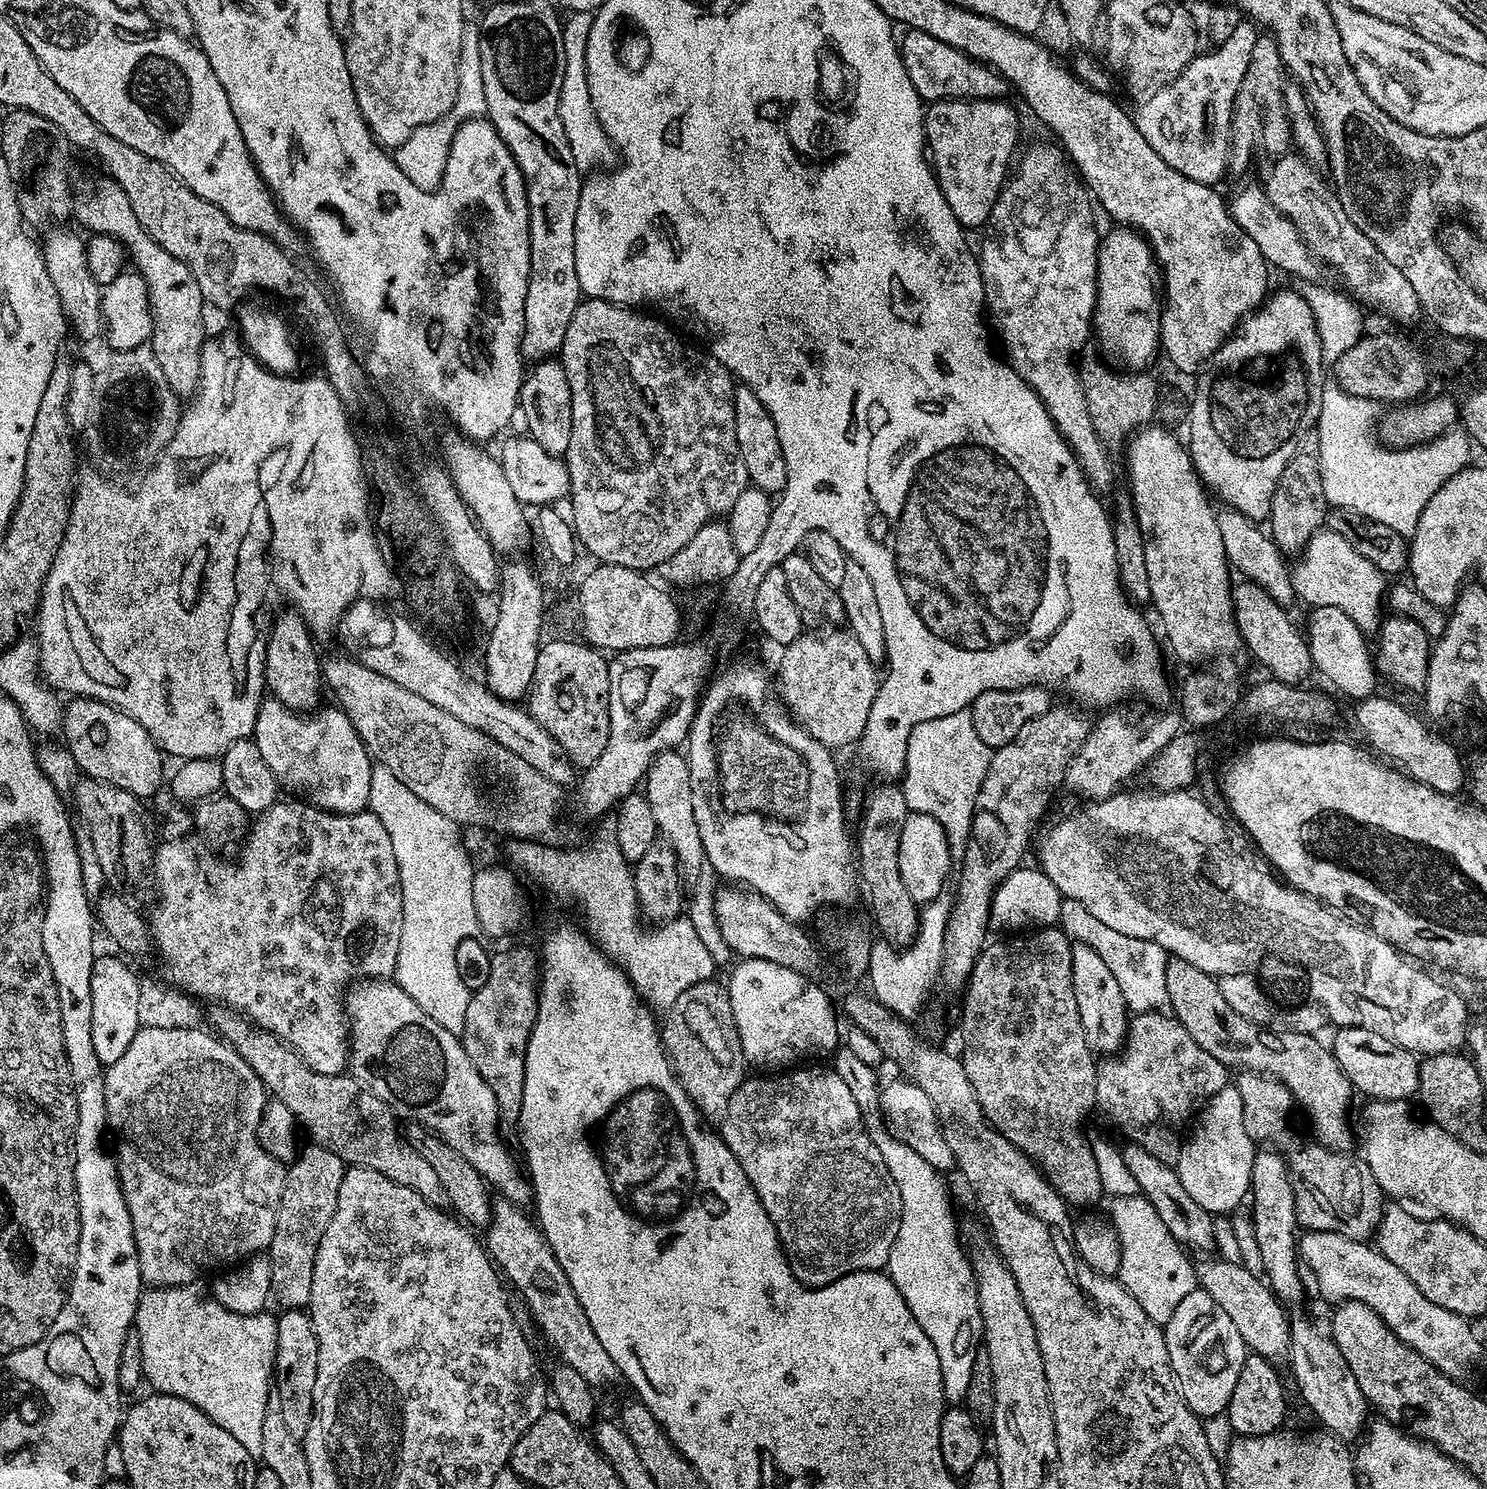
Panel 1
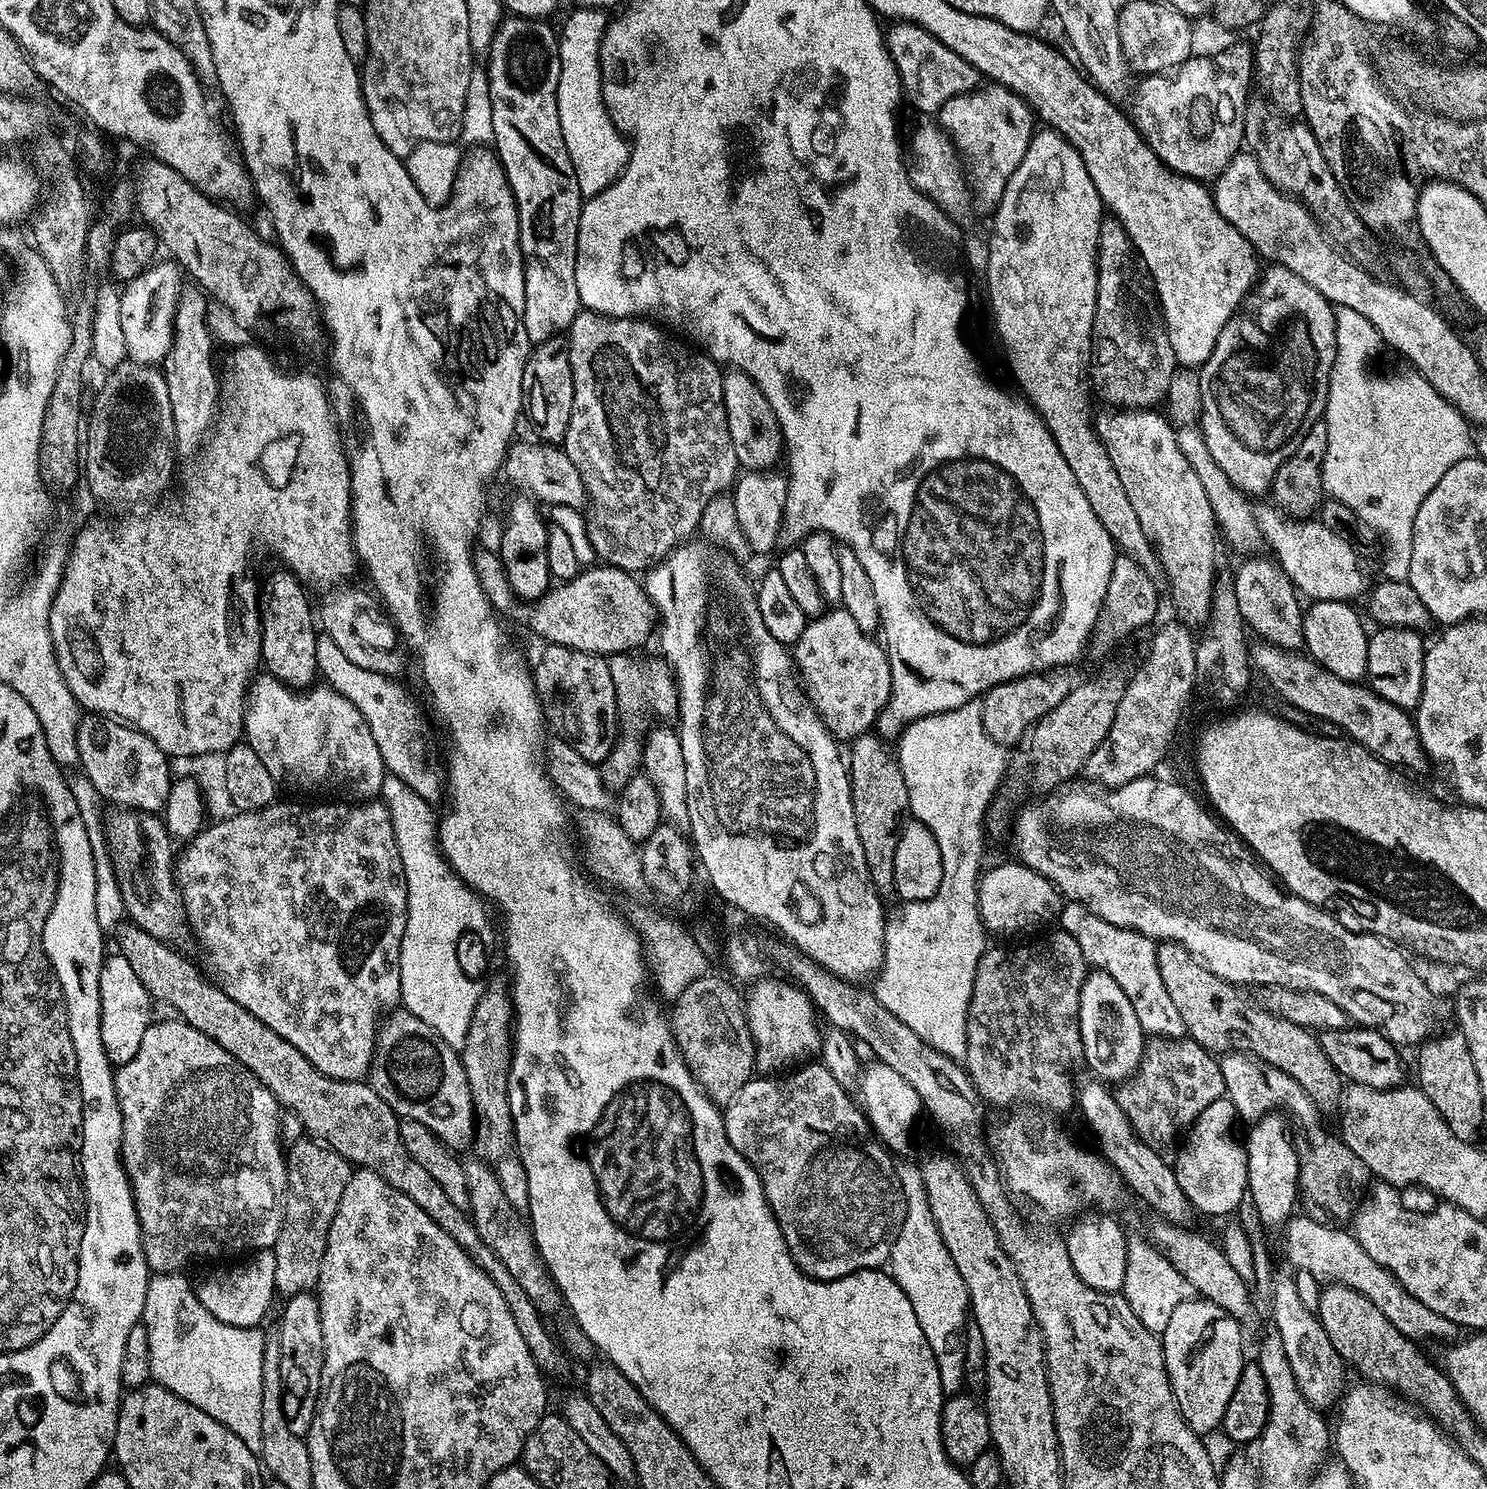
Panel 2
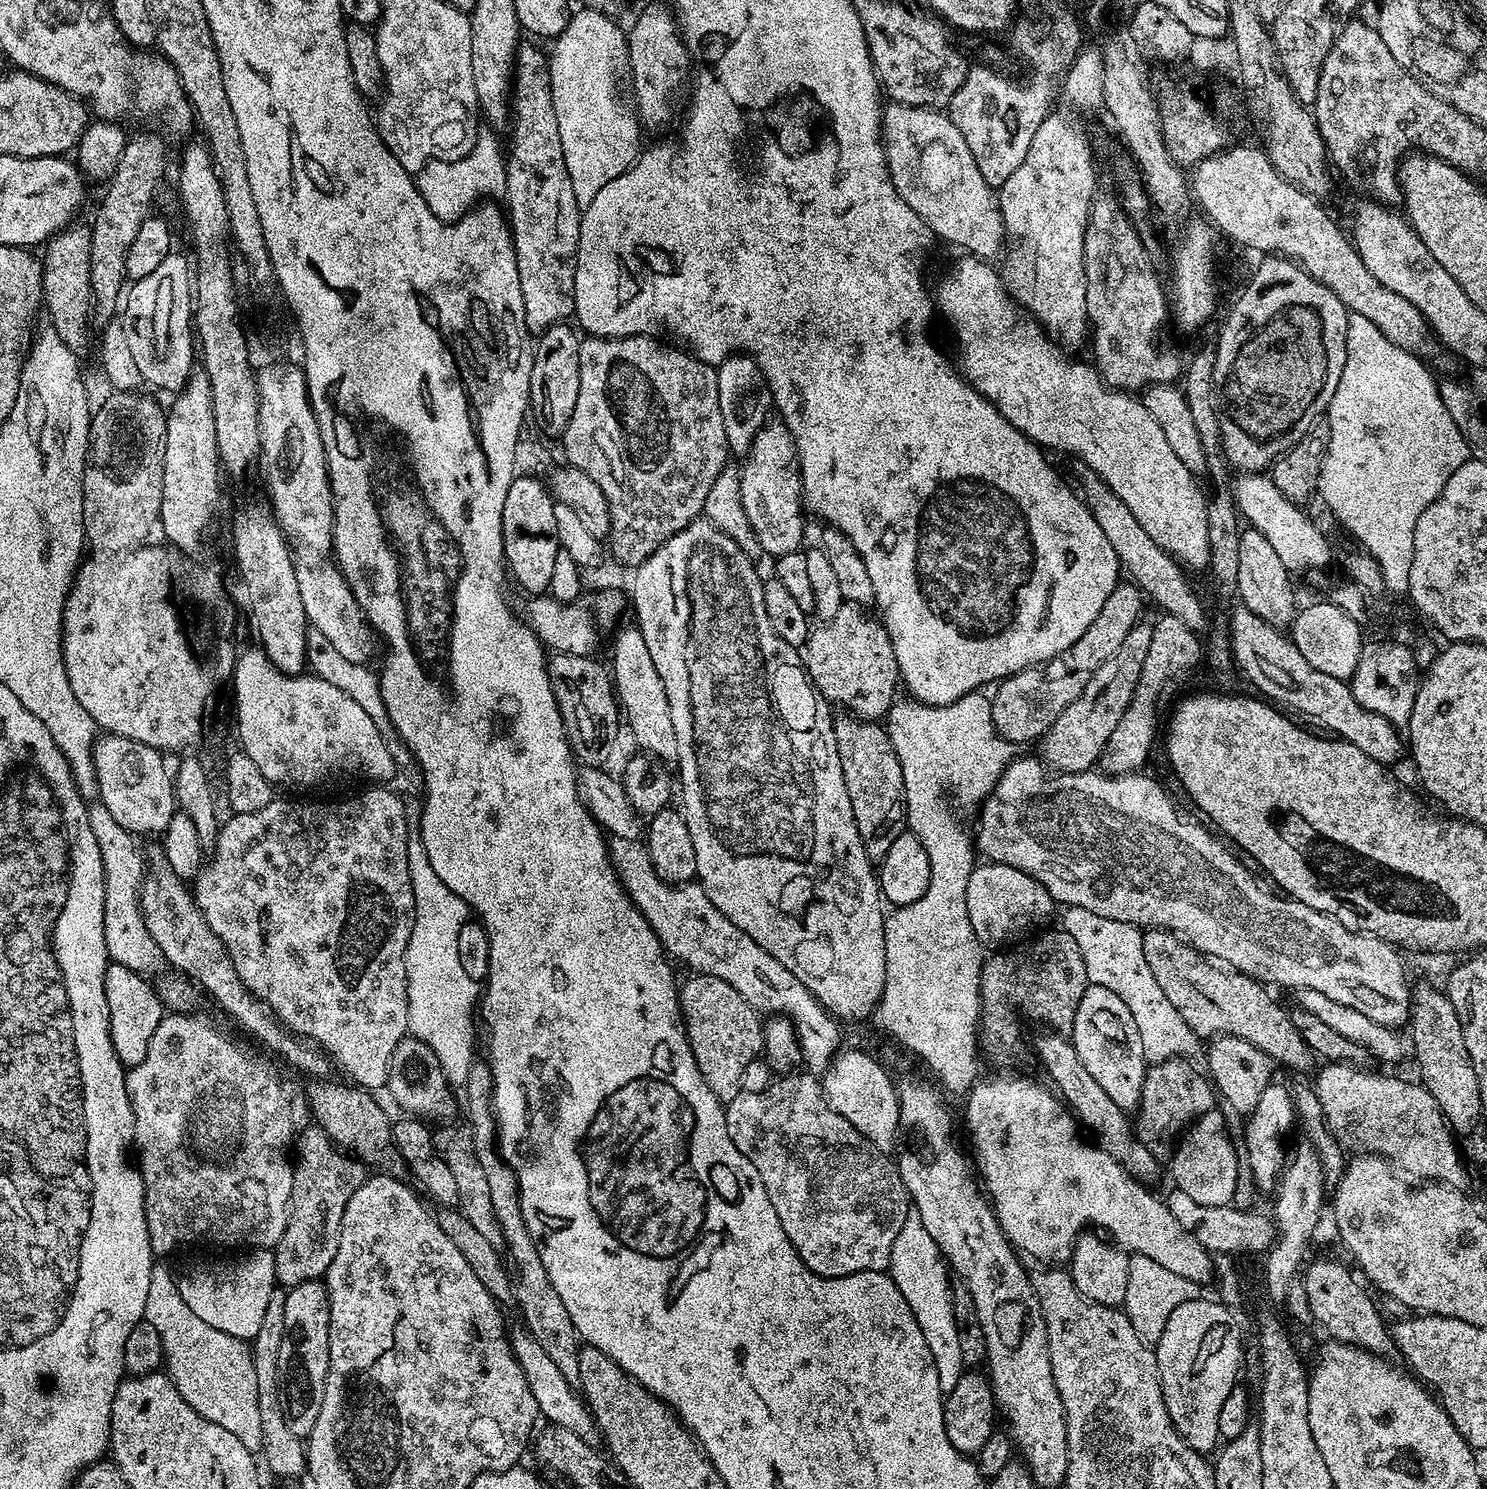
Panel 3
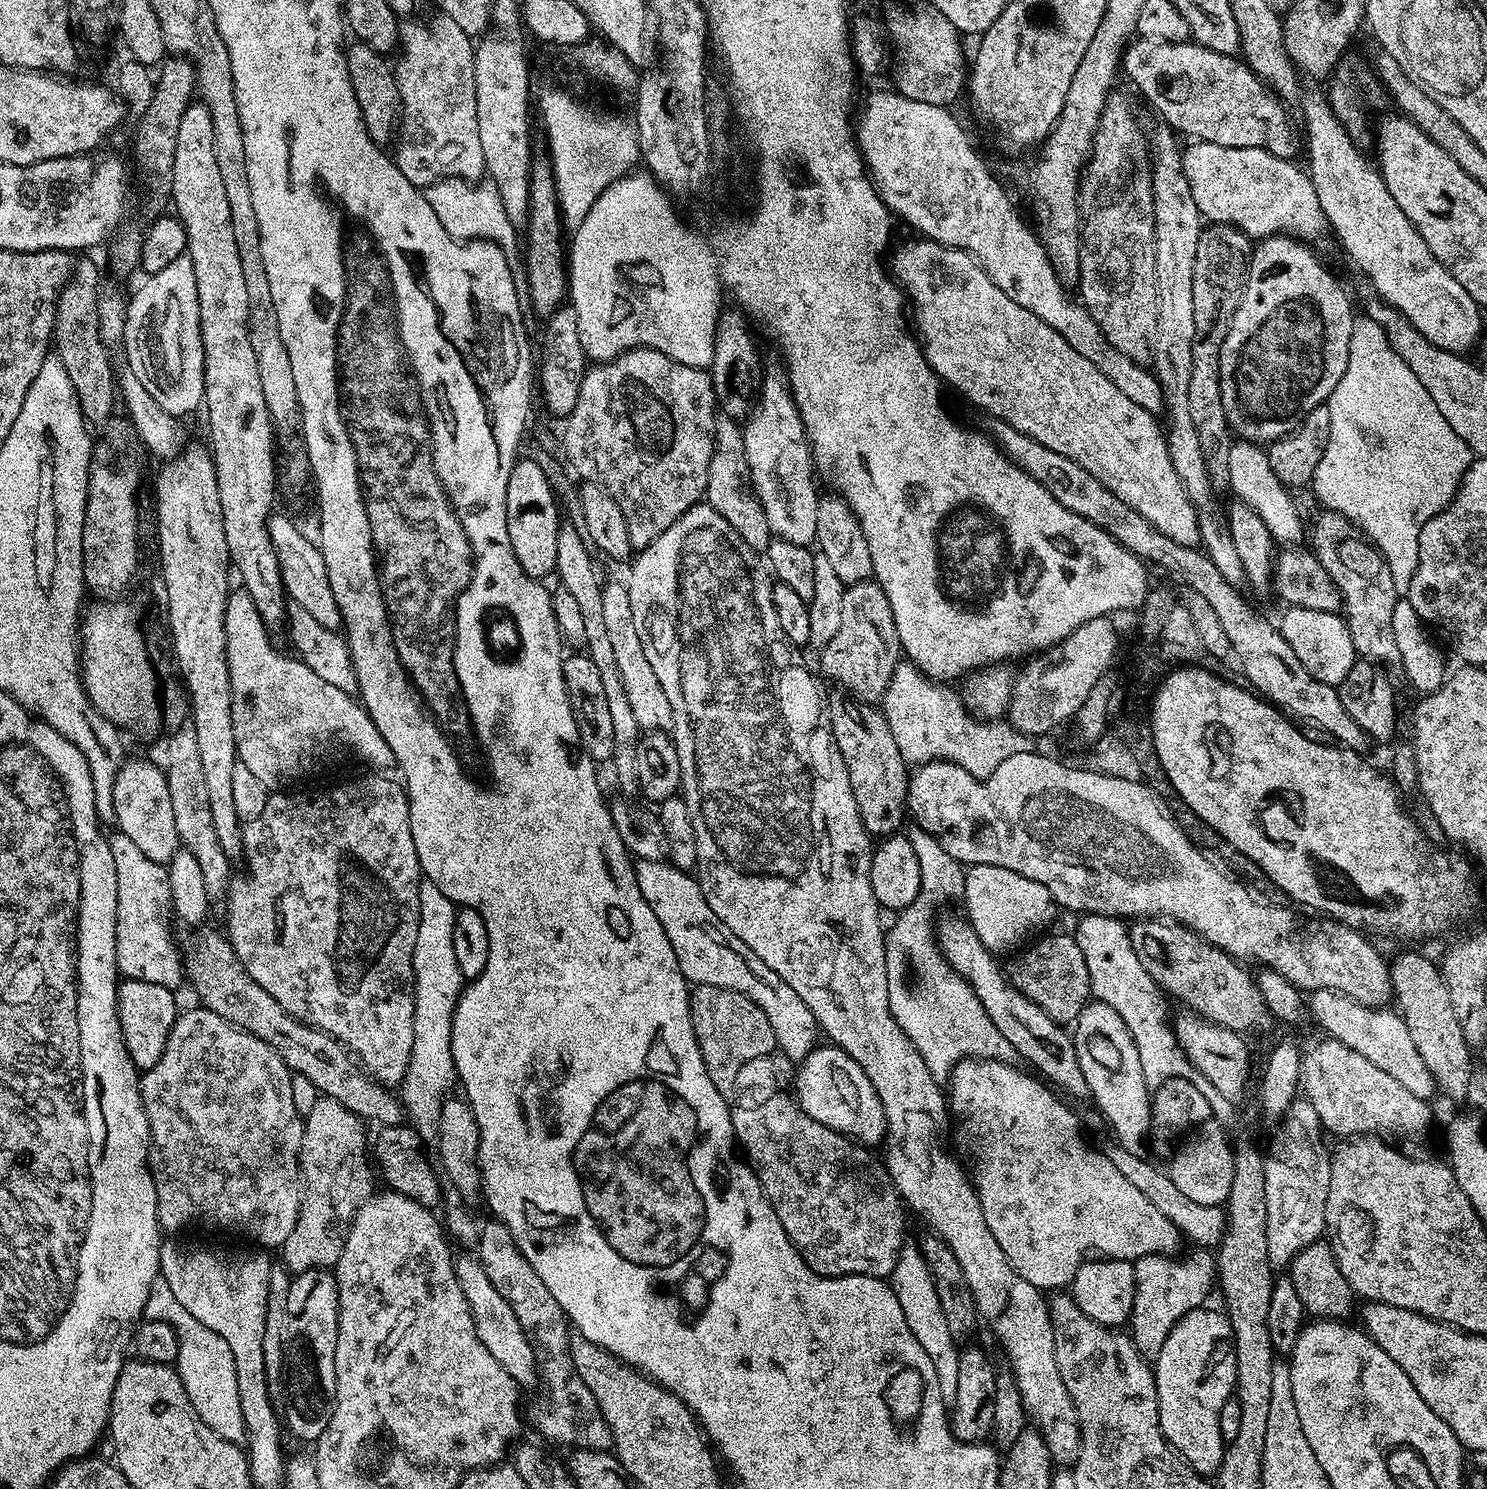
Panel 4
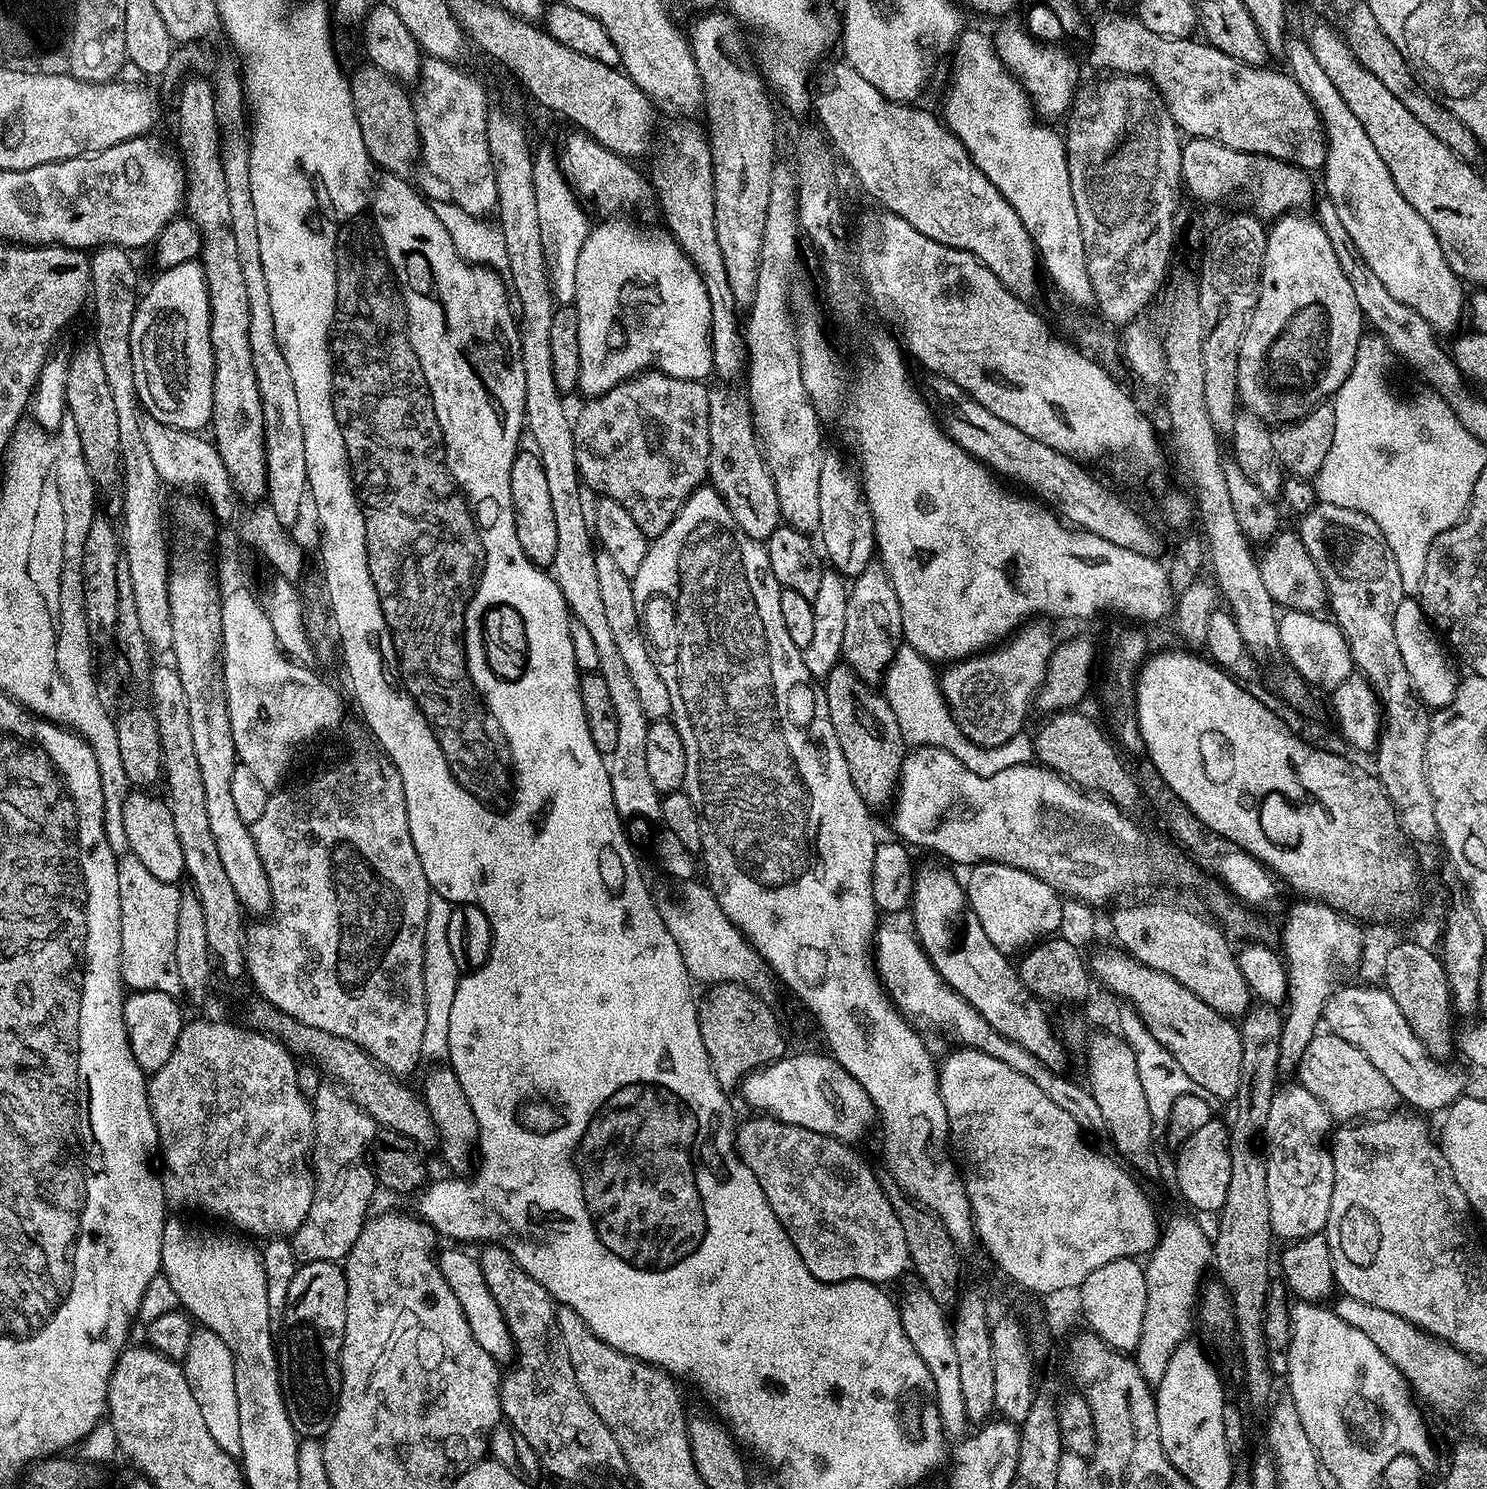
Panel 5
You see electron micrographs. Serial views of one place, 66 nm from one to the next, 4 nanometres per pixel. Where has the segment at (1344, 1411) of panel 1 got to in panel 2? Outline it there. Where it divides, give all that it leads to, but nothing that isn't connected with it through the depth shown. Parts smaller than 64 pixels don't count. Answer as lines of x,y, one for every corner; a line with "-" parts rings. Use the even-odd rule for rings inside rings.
1295,1276
1280,1280
1278,1286
1273,1286
1270,1318
1273,1318
1271,1320
1272,1326
1282,1337
1292,1373
1304,1398
1319,1410
1326,1410
1326,1407
1330,1405
1333,1407
1343,1395
1346,1386
1344,1374
1348,1370
1344,1360
1331,1345
1330,1338
1327,1337
1319,1316
1313,1309
1306,1307
1300,1299

